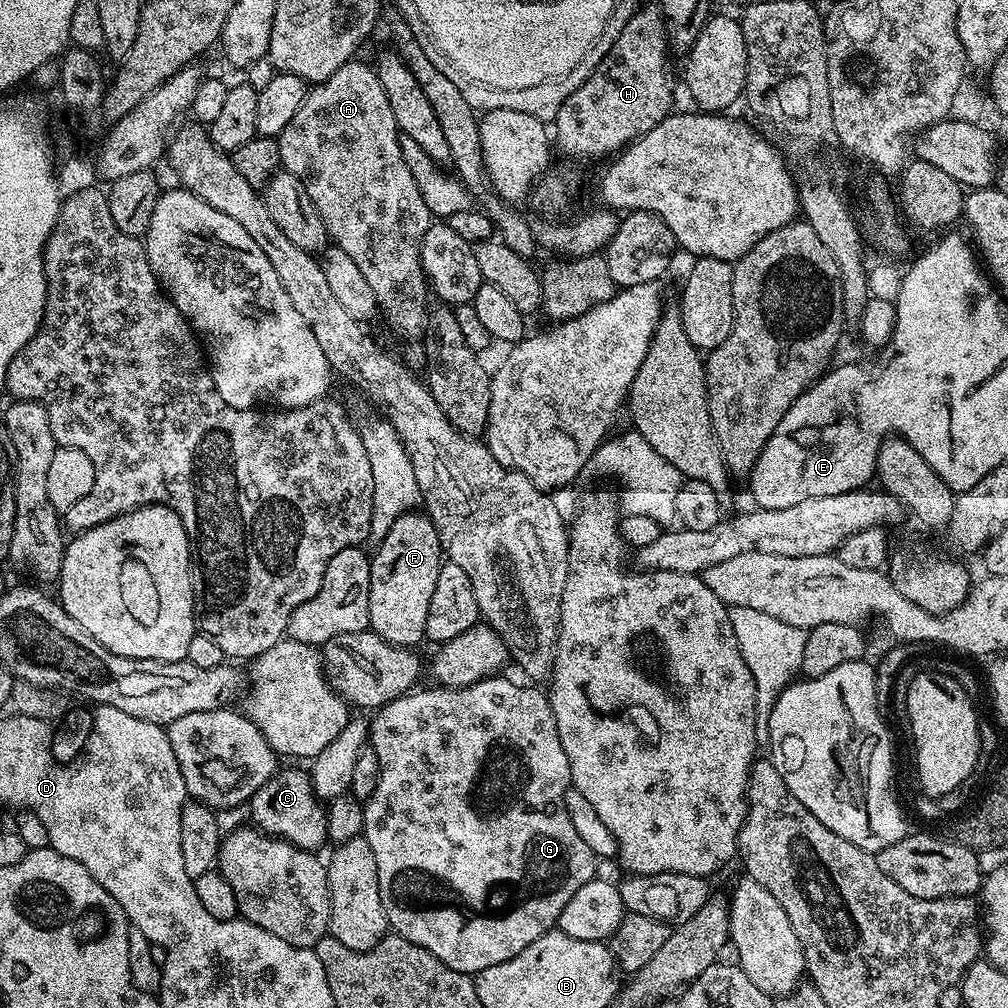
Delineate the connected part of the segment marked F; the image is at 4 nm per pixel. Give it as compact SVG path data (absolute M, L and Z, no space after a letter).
M405 514L399 516L390 526L386 538L382 538L382 542L370 556L372 565L370 566L370 618L368 619L368 628L380 635L383 640L390 642L394 646L402 646L403 648L411 649L415 649L417 647L416 644L425 643L426 637L424 631L426 630L426 614L430 610L430 598L434 594L434 582L438 582L438 570L442 563L440 539L434 530L431 520L428 519L427 515L416 515L417 514Z

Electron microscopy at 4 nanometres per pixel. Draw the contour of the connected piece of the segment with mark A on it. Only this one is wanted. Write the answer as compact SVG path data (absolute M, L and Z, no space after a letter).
M353 58L338 66L330 78L309 87L302 106L294 110L294 118L286 122L286 130L280 132L278 139L283 171L294 174L294 178L306 186L306 194L310 194L310 202L314 202L335 247L346 250L346 254L354 258L358 270L362 270L366 282L370 282L377 309L382 316L384 312L389 326L398 335L419 341L424 334L426 309L430 301L430 289L420 261L420 247L426 230L434 223L434 217L430 210L426 210L426 202L422 202L422 194L418 194L418 186L406 166L406 158L402 158L401 135L394 122L394 110L390 110L386 90L382 90L382 82L378 82L376 77L375 67L371 63L363 64L360 58Z

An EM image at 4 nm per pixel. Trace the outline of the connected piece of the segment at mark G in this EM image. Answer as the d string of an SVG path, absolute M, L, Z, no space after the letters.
M493 674L464 688L421 687L384 705L370 720L370 750L378 758L380 773L374 794L363 801L362 835L366 842L370 842L370 851L374 853L374 863L378 866L378 890L391 931L430 950L430 954L450 966L450 970L469 974L486 970L486 966L498 966L498 962L510 962L510 958L522 954L530 942L538 942L542 934L553 931L560 923L566 902L570 902L574 893L597 875L598 857L586 842L582 842L570 822L570 814L566 812L566 794L572 787L570 762L566 750L562 750L562 738L558 738L558 726L547 695L536 689L539 687L515 684L512 680L503 680L502 676Z

